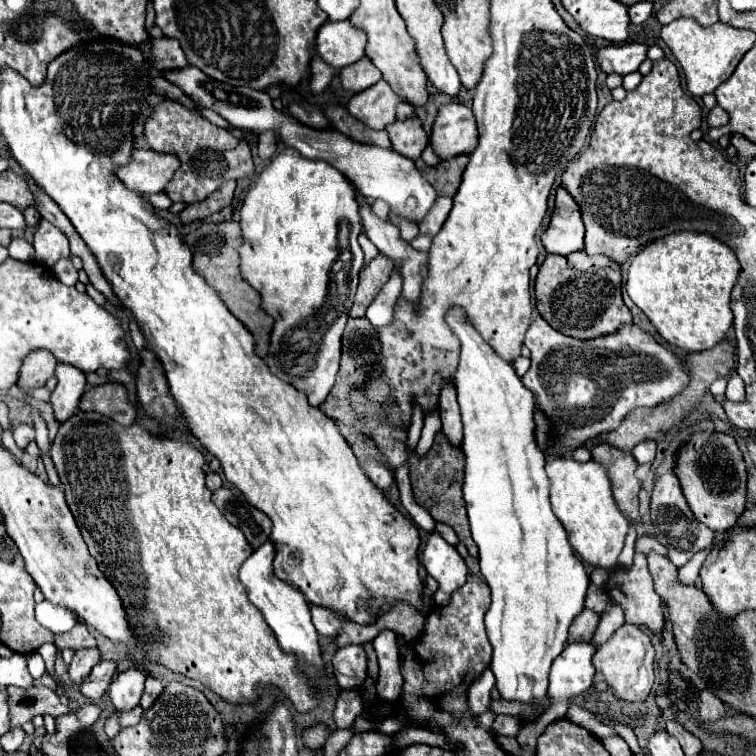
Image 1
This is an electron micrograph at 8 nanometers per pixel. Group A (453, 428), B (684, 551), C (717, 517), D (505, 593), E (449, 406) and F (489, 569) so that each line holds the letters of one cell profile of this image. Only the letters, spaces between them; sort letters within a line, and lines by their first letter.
A E
B
C
D F

